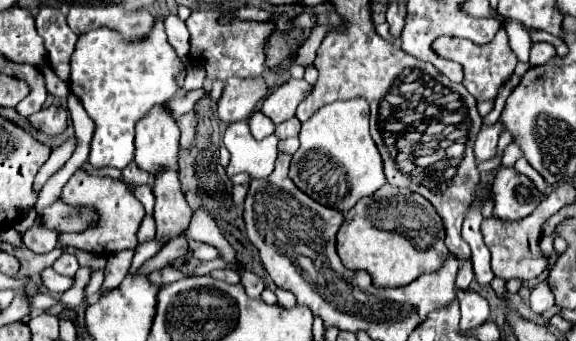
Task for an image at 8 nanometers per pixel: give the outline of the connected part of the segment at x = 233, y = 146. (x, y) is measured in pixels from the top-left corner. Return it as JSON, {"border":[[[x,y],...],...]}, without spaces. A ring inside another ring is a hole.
{"border":[[[234,122],[228,126],[223,143],[230,153],[230,162],[226,168],[229,179],[241,172],[247,173],[252,179],[262,179],[274,170],[278,152],[276,134],[270,134],[264,140],[256,140],[246,122]]]}

